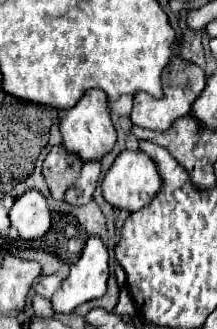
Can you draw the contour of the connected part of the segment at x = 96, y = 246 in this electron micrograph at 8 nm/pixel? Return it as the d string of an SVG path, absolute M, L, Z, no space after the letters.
M89 236L85 242L85 248L81 252L81 258L71 266L71 274L63 280L61 290L53 296L53 308L55 312L73 312L79 304L101 298L107 290L107 280L109 280L109 252L107 246L103 244L101 236Z

